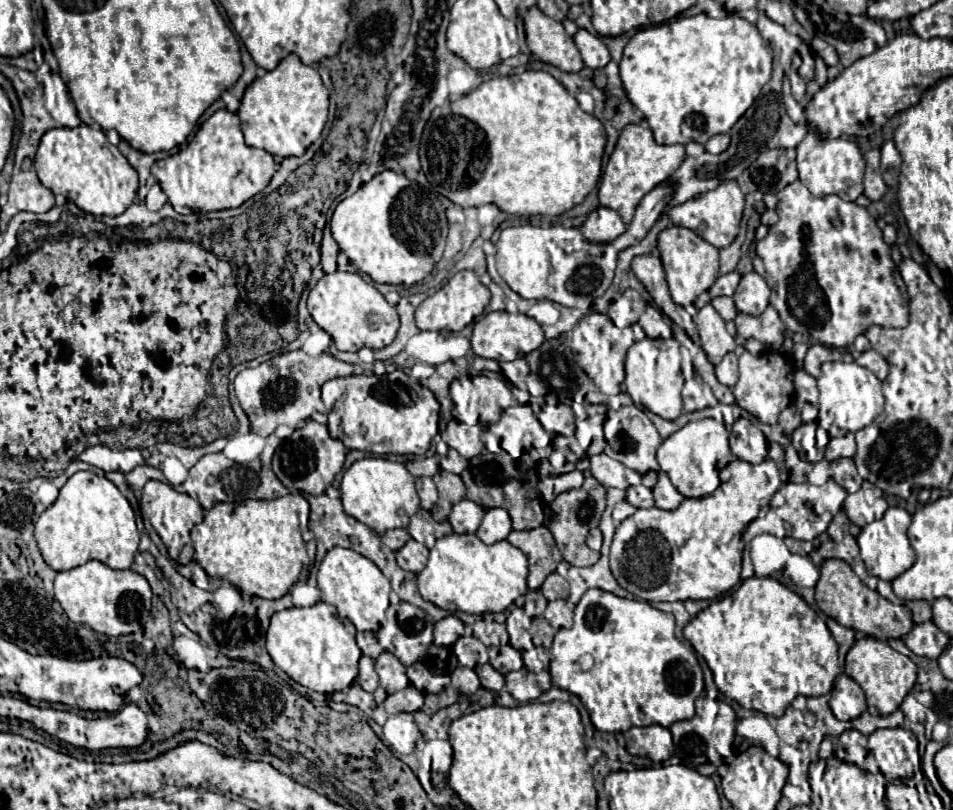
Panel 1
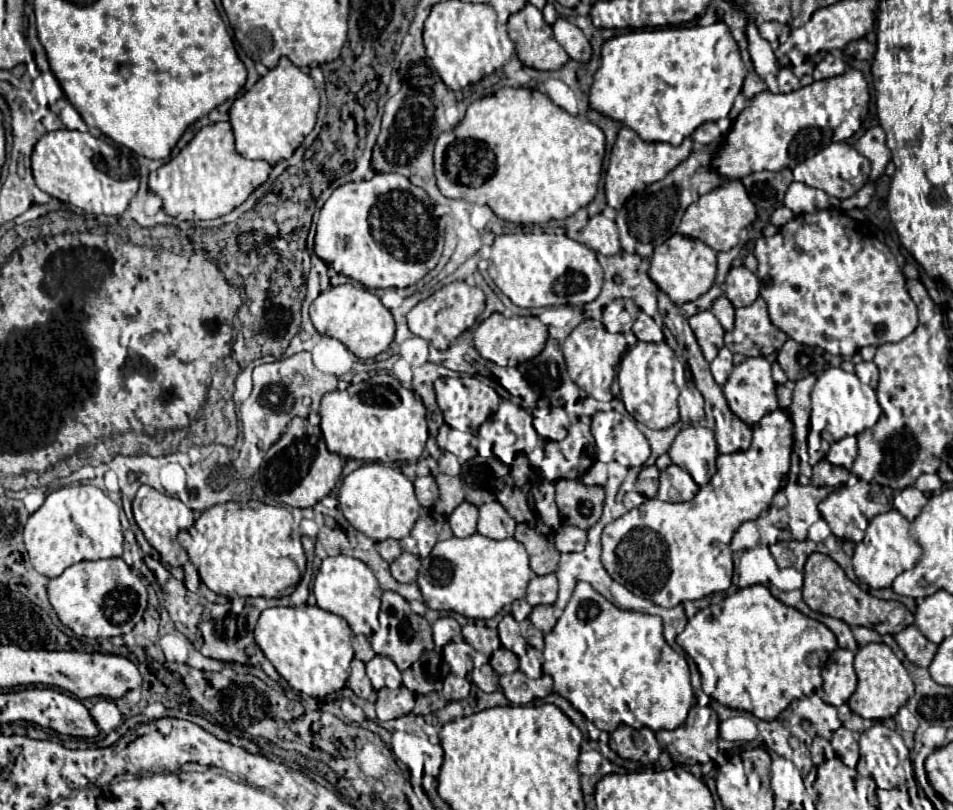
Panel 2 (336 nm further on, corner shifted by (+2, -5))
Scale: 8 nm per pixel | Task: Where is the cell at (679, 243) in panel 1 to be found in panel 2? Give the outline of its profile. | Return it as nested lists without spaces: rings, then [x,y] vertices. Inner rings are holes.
[[[675,233],[673,237],[669,237],[669,241],[665,241],[655,249],[649,267],[651,281],[663,293],[667,293],[675,305],[695,301],[697,297],[707,293],[715,282],[715,273],[717,273],[717,253],[703,241],[685,237],[681,233]]]

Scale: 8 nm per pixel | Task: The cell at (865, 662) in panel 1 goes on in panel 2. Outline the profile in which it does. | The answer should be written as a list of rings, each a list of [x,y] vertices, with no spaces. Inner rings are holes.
[[[869,643],[859,647],[855,653],[855,673],[857,673],[857,689],[849,697],[847,705],[853,713],[863,719],[887,719],[893,717],[901,705],[913,697],[913,681],[903,667],[903,663],[895,657],[895,653],[885,643]]]

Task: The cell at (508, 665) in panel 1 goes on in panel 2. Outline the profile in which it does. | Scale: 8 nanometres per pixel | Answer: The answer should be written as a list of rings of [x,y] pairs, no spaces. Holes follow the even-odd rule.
[[[501,647],[497,649],[493,655],[491,655],[491,667],[499,673],[499,675],[505,675],[505,673],[513,673],[519,669],[519,659],[515,653],[511,653],[509,649]]]

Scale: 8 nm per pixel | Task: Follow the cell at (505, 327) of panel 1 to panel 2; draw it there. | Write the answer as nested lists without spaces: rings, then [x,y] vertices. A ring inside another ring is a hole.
[[[493,313],[489,319],[485,319],[473,333],[475,349],[481,353],[481,357],[497,363],[497,365],[509,365],[509,363],[523,363],[539,355],[547,341],[547,325],[539,321],[539,317],[503,317],[501,313]]]

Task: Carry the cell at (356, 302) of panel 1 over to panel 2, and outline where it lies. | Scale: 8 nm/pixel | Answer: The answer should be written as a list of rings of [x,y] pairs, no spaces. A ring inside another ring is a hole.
[[[353,285],[331,287],[313,301],[309,315],[315,329],[321,335],[339,339],[359,359],[373,359],[375,355],[385,351],[395,337],[395,321],[391,311],[383,307],[379,297],[375,297],[364,287],[353,287]]]

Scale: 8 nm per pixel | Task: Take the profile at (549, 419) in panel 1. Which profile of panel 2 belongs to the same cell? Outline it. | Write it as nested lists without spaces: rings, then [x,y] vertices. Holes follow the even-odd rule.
[[[539,401],[539,405],[533,409],[533,427],[543,439],[561,441],[567,435],[569,419],[561,407],[545,405],[545,401]]]

